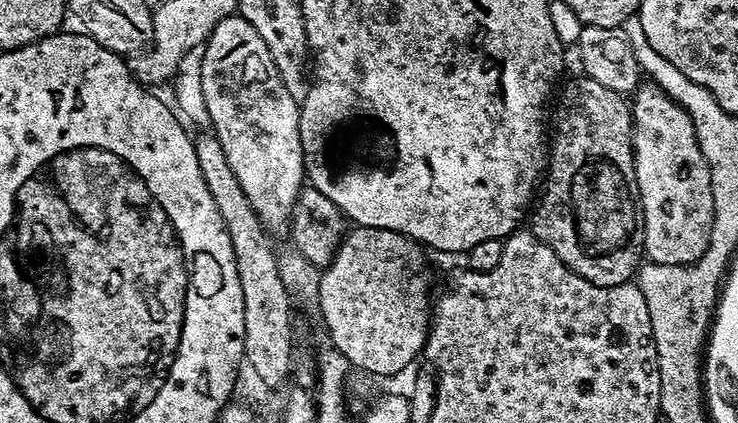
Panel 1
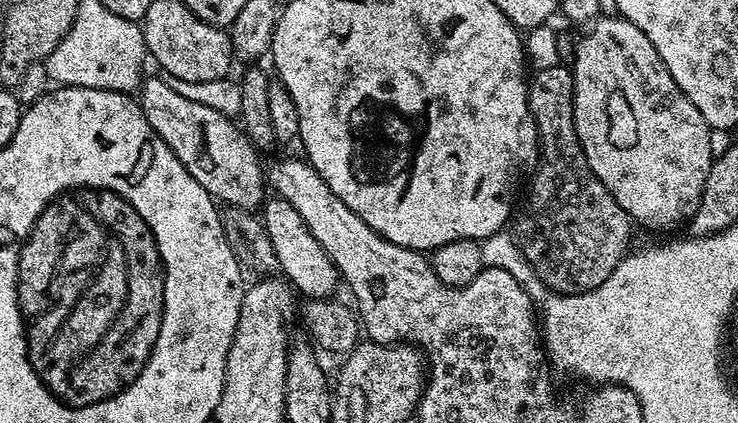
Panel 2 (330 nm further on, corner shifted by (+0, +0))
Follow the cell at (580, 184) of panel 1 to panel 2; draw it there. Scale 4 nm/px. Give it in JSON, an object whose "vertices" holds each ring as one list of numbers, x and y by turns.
{"vertices":[[557,66,536,72,533,77,528,86,528,105,536,123,536,134,540,137,540,154,531,173,533,176,532,185,528,188,528,201,520,217,519,212,515,217,514,239,530,262,536,277,548,289,561,294,589,292,602,286,602,282,606,282,606,278,610,278,624,257,629,255,628,243,632,240,634,222,626,210,614,202,610,190,602,186,586,162,574,122,574,78,571,67]]}

